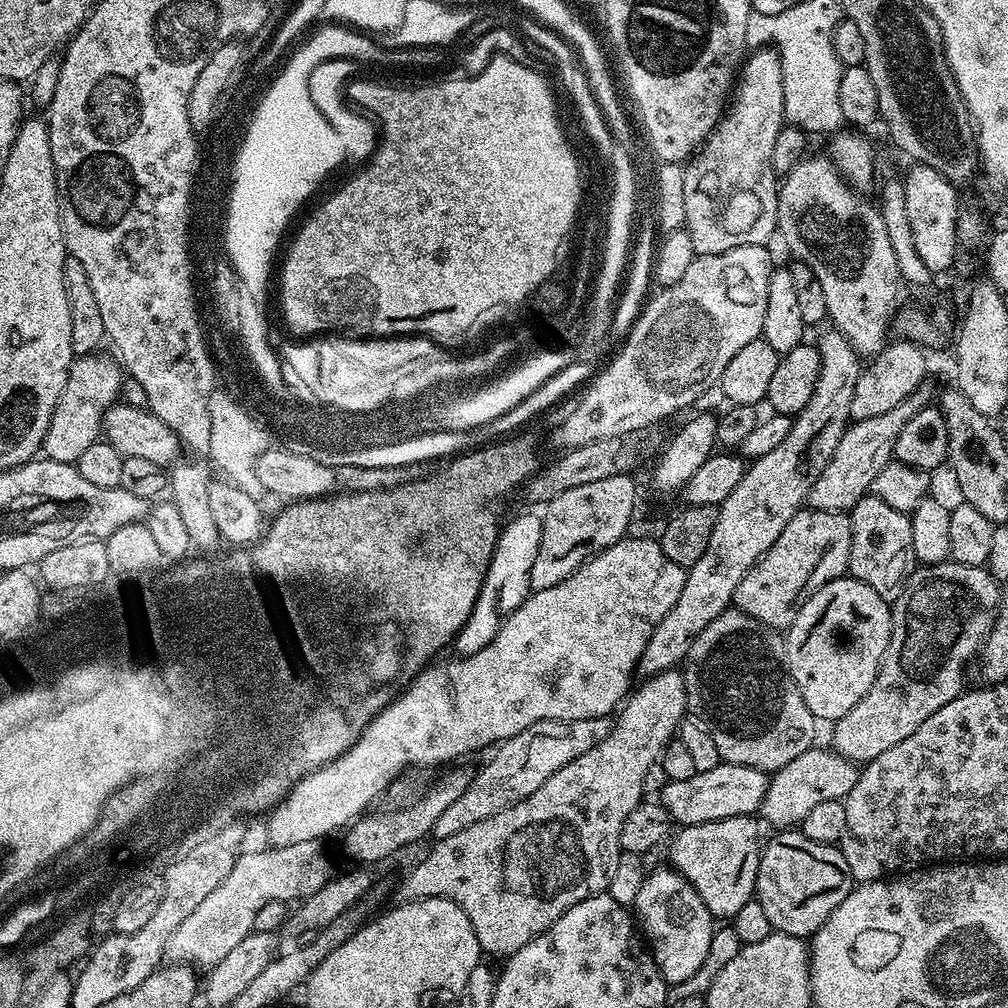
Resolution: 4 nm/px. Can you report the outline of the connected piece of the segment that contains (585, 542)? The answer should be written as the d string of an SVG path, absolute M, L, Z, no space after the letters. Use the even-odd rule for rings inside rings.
M598 482L566 490L566 494L558 494L558 498L554 498L543 509L542 542L538 542L538 554L534 557L534 566L530 566L528 575L528 586L532 592L558 586L558 582L577 572L591 556L597 556L608 548L605 544L594 542L594 518L584 514L584 508L590 502L590 486L598 486Z

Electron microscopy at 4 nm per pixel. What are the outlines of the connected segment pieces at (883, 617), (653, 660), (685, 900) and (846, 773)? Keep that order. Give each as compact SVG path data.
M841 578L823 584L802 606L802 610L798 610L798 618L794 618L786 630L783 657L789 676L796 683L796 689L802 694L810 714L814 714L817 721L841 720L850 714L850 710L854 710L854 706L858 706L858 698L870 690L878 674L891 633L892 609L889 601L855 578Z
M839 330L831 331L820 336L820 369L818 380L814 382L814 392L810 394L810 402L806 402L804 409L793 419L792 429L786 435L785 441L780 442L770 454L753 459L745 467L744 477L738 482L738 486L734 486L734 490L730 490L727 498L719 504L718 522L714 522L714 534L710 534L706 554L702 554L702 558L698 558L698 562L694 562L694 566L687 569L682 594L678 594L678 602L670 606L670 614L662 617L650 634L638 665L641 677L647 678L664 672L667 668L676 668L687 657L694 638L698 638L698 634L702 634L702 630L706 630L706 626L710 626L714 618L729 611L734 590L738 590L738 582L742 582L742 578L751 570L757 558L766 554L770 546L774 546L786 522L790 522L790 518L794 518L794 514L807 501L810 486L814 486L818 474L826 470L826 462L834 458L834 450L838 450L838 442L850 423L850 402L854 402L854 386L858 386L862 360L843 333Z
M671 867L656 868L653 872L651 869L638 890L634 912L646 940L648 935L652 961L658 966L665 984L671 986L686 982L686 978L690 978L690 974L694 974L694 970L698 970L706 959L706 950L710 950L710 938L714 931L713 914L706 902L702 902L698 890L694 890L692 883Z
M820 747L808 748L802 754L798 754L798 758L786 762L786 766L768 776L768 788L758 812L773 824L773 829L795 829L814 806L821 802L843 800L850 794L850 790L854 790L854 782L858 775L857 765L845 756L839 756L834 750Z

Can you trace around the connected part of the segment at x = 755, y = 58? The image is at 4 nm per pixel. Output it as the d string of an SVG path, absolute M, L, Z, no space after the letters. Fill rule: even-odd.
M772 50L755 51L743 61L738 73L738 87L735 89L734 99L727 105L715 130L708 135L707 140L700 145L684 168L684 223L697 256L717 256L738 246L767 245L768 239L777 235L778 177L770 166L770 153L774 151L774 138L778 138L780 129L786 124L784 103L786 97L779 56Z

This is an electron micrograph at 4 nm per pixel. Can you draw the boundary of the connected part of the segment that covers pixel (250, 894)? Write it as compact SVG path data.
M311 840L298 842L298 846L264 846L261 852L241 851L234 862L234 870L230 870L230 874L226 874L218 887L194 909L194 914L174 930L171 951L180 955L177 957L197 960L203 966L217 964L226 958L242 938L253 932L254 914L258 914L266 902L303 902L328 884L329 877L324 876L324 852L320 847L321 841Z

